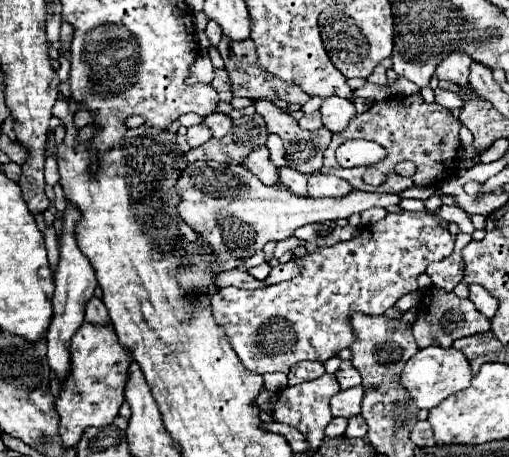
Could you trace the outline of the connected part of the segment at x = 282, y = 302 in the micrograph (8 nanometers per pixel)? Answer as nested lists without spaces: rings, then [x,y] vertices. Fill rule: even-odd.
[[[426,211],[422,213],[388,213],[382,221],[364,227],[354,239],[340,241],[332,247],[320,247],[314,253],[302,257],[302,273],[294,279],[264,287],[264,289],[236,289],[222,287],[212,297],[214,321],[226,331],[232,349],[250,373],[286,373],[298,361],[326,361],[338,355],[344,347],[354,343],[354,329],[350,327],[350,317],[354,313],[362,315],[382,315],[390,309],[402,295],[416,291],[416,277],[426,271],[426,265],[440,261],[454,249],[454,239],[448,229],[440,227]]]

